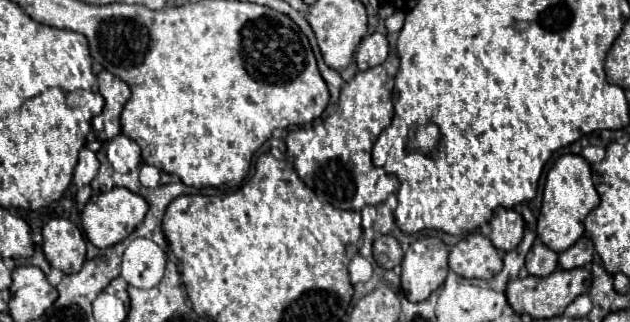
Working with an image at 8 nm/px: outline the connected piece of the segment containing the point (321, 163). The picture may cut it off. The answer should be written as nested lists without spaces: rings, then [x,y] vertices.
[[[389,55],[385,63],[357,73],[351,83],[341,87],[337,115],[327,117],[319,125],[289,131],[285,139],[287,155],[291,157],[297,175],[323,203],[329,203],[337,209],[361,211],[365,205],[383,203],[387,195],[399,189],[399,179],[393,173],[385,175],[384,170],[375,167],[371,161],[373,143],[393,119],[391,91],[397,69],[399,57]]]

